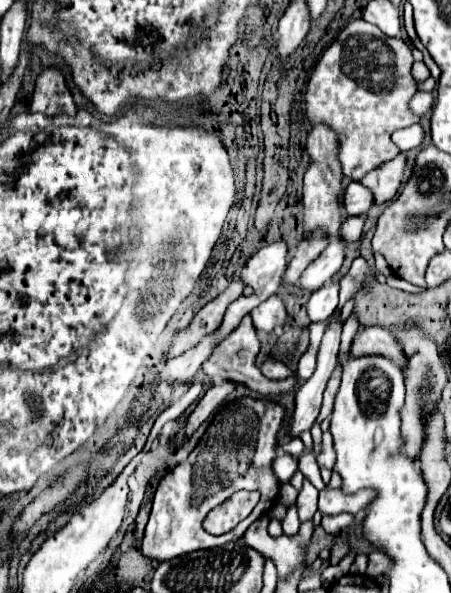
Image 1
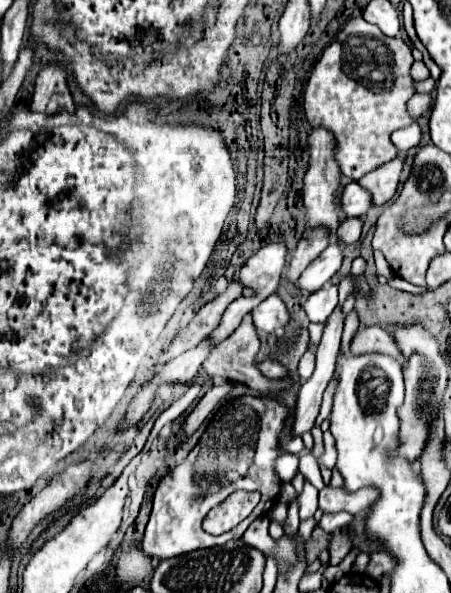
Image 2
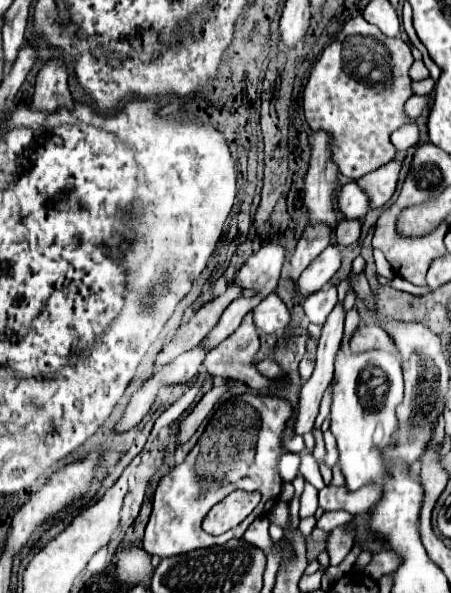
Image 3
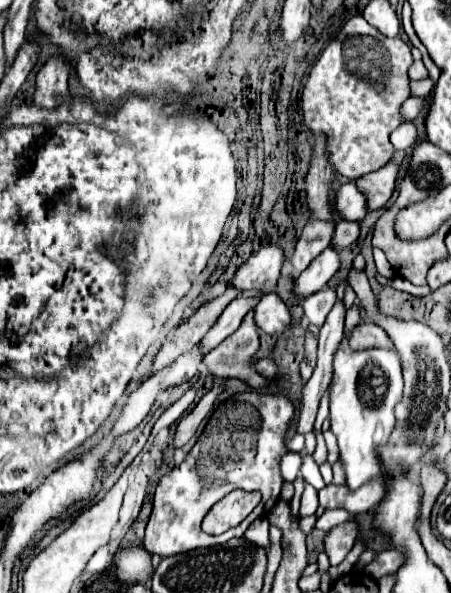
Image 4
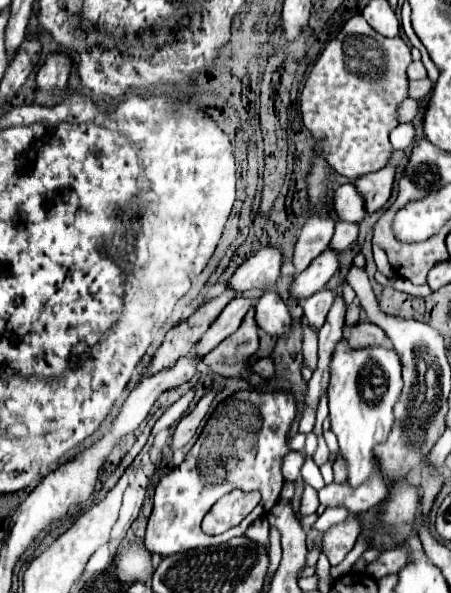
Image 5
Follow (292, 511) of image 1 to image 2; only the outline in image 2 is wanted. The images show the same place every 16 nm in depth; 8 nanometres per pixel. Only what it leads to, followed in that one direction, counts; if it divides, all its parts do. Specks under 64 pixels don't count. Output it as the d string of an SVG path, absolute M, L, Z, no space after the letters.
M295 498L295 500L289 505L288 516L286 518L286 522L284 523L284 532L286 534L295 534L298 531L300 525L298 511L298 498Z

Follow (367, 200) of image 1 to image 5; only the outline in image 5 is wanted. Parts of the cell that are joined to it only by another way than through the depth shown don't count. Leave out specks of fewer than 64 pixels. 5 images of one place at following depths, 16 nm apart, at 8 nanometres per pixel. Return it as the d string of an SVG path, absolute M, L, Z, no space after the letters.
M344 184L334 192L332 206L334 206L336 216L350 224L358 224L366 216L364 200L360 198L360 194L354 190L352 184Z

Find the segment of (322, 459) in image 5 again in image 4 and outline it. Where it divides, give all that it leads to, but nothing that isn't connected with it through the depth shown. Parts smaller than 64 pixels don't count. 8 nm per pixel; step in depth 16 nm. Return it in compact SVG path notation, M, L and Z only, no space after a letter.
M314 432L317 440L316 449L312 455L318 465L322 465L326 462L328 454L326 443L322 433Z

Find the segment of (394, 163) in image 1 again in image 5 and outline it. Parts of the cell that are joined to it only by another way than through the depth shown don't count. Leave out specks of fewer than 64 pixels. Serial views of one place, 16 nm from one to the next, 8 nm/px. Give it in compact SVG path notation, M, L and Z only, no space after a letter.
M384 166L378 172L372 172L368 176L360 176L352 182L354 188L358 192L362 192L364 206L366 206L368 214L380 210L388 202L390 192L392 192L392 184L394 184L394 174L396 174L394 166Z

